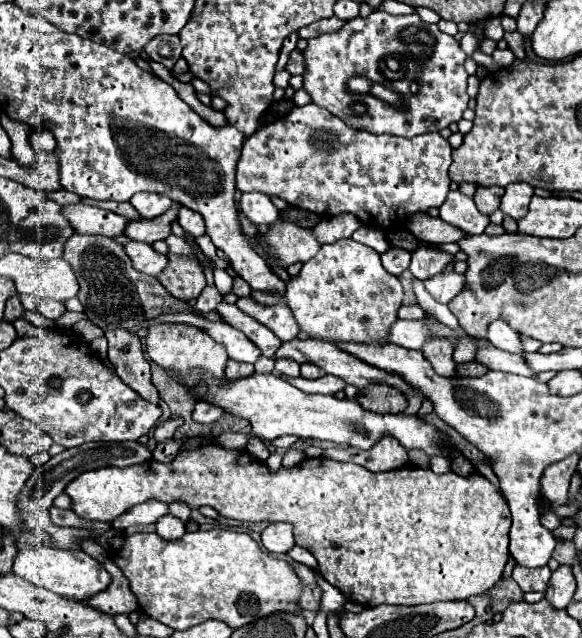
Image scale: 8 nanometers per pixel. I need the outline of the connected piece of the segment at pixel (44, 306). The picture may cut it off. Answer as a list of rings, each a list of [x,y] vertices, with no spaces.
[[[39,299],[37,309],[43,313],[43,317],[47,317],[51,321],[59,319],[65,313],[65,305],[59,303],[59,301],[55,301],[55,299]]]

